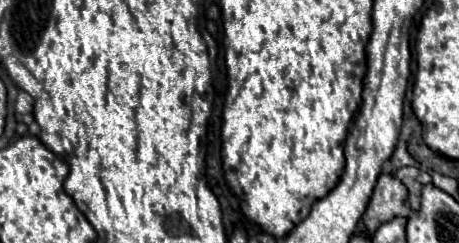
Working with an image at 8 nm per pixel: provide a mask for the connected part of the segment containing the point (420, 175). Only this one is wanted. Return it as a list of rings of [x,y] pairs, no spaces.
[[[405,166],[405,168],[399,168],[395,172],[395,178],[405,184],[407,192],[409,192],[409,206],[413,210],[417,210],[419,208],[419,198],[421,198],[421,188],[431,182],[431,176],[423,170],[419,170],[419,168]]]

